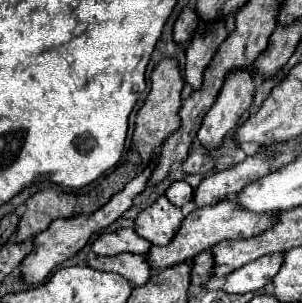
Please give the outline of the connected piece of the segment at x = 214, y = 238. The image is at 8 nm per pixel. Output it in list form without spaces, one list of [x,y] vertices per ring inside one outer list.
[[[224,198],[216,204],[194,208],[182,222],[180,230],[176,232],[174,240],[168,246],[152,246],[148,252],[148,262],[152,268],[168,268],[174,264],[180,264],[184,260],[192,260],[204,250],[210,250],[214,244],[222,240],[236,240],[236,238],[252,238],[262,234],[270,224],[274,224],[278,216],[258,216],[258,212],[242,212],[238,204],[234,204],[232,198]]]

